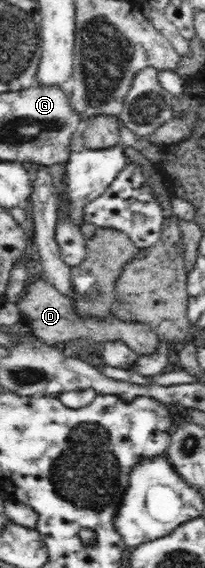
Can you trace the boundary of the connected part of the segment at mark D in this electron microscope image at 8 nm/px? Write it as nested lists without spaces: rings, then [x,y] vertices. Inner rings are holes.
[[[41,278],[30,283],[26,287],[26,294],[22,300],[16,304],[20,313],[28,319],[27,325],[48,344],[54,346],[58,343],[65,343],[77,339],[85,338],[91,342],[99,344],[109,344],[112,341],[122,341],[126,343],[137,355],[147,355],[159,347],[160,339],[152,326],[139,322],[126,322],[113,316],[97,318],[95,316],[79,316],[73,308],[73,303],[69,297],[59,293],[49,282]]]

